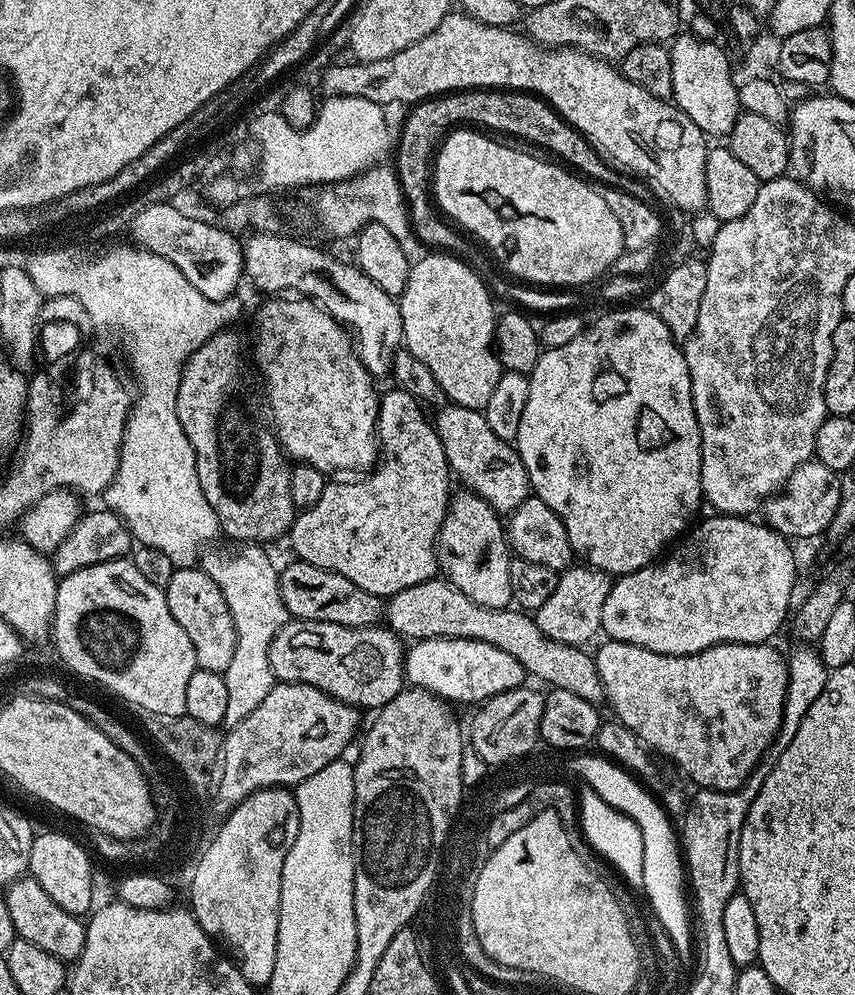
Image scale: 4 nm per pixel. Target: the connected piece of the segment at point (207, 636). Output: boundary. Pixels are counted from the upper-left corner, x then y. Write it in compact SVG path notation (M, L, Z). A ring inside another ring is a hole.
M199 566L177 567L172 573L170 582L163 589L166 606L170 606L170 614L174 614L174 622L178 622L178 626L186 630L186 634L190 637L190 646L194 646L197 668L224 673L226 666L230 666L230 661L234 658L236 631L234 618L230 618L230 606L226 606L226 597L222 595L222 590L218 590L218 582L214 582L214 578L210 578L210 574L206 574Z

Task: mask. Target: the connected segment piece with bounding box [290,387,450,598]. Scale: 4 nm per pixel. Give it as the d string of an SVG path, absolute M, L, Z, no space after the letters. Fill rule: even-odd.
M397 387L391 391L380 396L376 423L378 463L374 471L357 479L360 480L357 484L325 483L318 502L303 509L290 529L292 548L299 559L342 574L342 578L350 578L354 586L362 586L362 590L370 590L370 594L381 598L398 594L398 590L406 590L406 586L418 586L437 575L436 539L450 499L448 459L433 421L424 417L421 401L416 397Z

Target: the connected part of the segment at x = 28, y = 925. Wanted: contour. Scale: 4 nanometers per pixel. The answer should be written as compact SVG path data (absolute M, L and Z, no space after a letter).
M31 875L7 885L3 895L6 898L6 910L10 910L10 922L14 922L19 939L34 942L34 946L42 946L46 954L54 954L54 958L65 962L74 962L80 957L86 946L85 921L58 907L54 898L50 898L50 894L46 894L46 890L42 890L42 886L38 886Z

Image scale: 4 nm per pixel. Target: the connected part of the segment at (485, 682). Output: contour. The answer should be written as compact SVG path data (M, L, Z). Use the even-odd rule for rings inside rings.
M418 640L404 653L404 679L411 687L432 692L453 705L476 706L489 696L521 687L525 683L526 673L518 658L510 658L506 650L498 650L498 646L490 646L486 642Z

